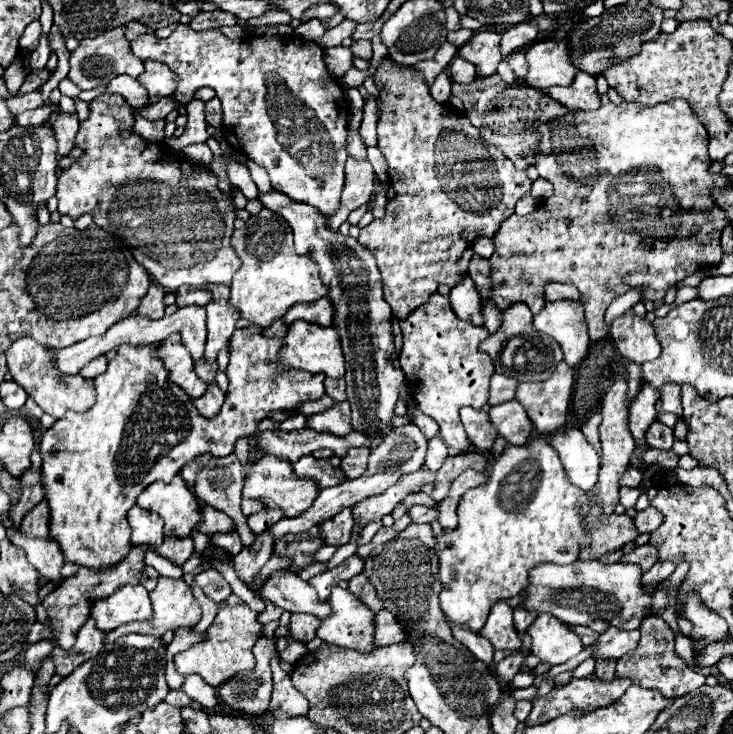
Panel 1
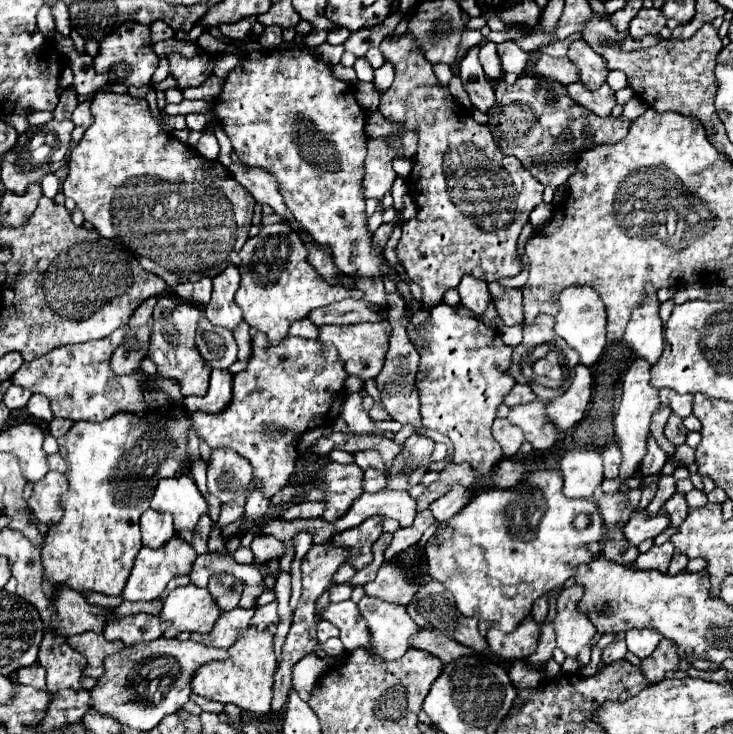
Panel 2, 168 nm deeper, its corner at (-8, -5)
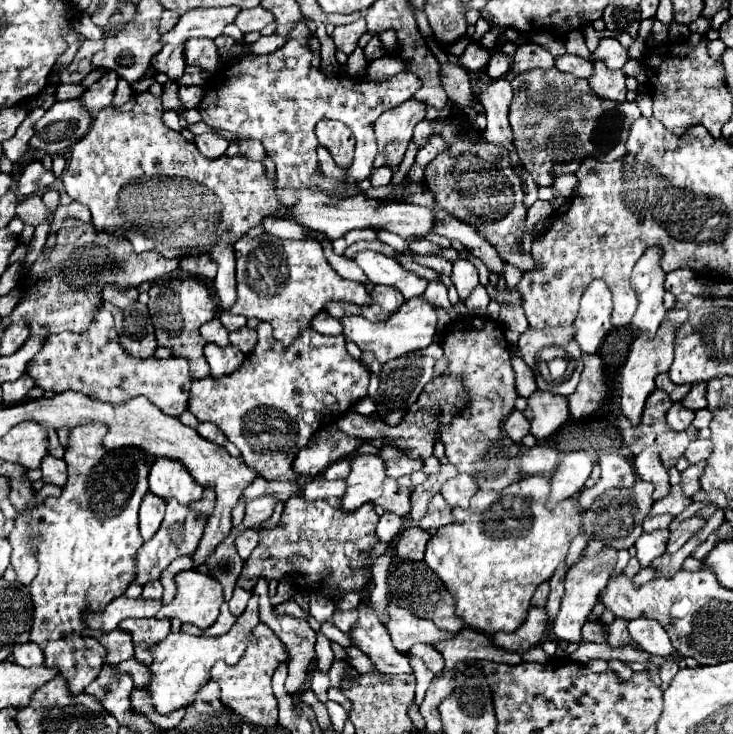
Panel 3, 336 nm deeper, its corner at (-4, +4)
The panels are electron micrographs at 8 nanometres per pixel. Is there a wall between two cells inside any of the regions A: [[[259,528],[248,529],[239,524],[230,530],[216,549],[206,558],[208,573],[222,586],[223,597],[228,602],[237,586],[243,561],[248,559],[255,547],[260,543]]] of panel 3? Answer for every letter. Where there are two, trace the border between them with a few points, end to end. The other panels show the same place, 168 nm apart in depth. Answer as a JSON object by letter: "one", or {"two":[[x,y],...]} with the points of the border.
{"A":{"two":[[246,528],[234,542],[234,548],[243,560]]}}

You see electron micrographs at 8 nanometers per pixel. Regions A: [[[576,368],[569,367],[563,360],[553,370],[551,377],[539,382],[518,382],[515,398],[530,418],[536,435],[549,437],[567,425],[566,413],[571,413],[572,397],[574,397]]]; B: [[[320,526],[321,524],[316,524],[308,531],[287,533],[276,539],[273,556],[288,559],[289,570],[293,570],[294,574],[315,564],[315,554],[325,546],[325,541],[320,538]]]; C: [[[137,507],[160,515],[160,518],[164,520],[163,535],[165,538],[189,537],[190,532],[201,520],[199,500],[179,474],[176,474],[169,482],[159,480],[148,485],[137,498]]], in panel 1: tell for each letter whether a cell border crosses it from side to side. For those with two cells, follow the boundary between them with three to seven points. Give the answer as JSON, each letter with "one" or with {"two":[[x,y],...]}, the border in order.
{"A":"one","B":"one","C":"one"}

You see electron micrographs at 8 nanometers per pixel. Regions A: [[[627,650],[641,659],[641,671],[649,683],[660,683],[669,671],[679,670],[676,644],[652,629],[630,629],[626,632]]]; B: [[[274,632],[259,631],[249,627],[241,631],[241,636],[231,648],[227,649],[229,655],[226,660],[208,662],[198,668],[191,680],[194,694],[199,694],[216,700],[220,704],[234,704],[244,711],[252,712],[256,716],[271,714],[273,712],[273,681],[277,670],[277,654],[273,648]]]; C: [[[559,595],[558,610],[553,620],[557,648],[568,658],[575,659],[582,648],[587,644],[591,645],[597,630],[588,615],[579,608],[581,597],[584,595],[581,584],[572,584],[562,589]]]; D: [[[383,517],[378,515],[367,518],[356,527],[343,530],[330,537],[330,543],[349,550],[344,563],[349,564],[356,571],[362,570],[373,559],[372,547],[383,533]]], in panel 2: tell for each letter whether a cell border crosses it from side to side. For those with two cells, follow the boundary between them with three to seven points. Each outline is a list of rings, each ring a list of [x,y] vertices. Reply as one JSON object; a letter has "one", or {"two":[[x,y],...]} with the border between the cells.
{"A":{"two":[[663,637],[658,642],[655,650],[647,657],[641,659]]},"B":"one","C":"one","D":"one"}

